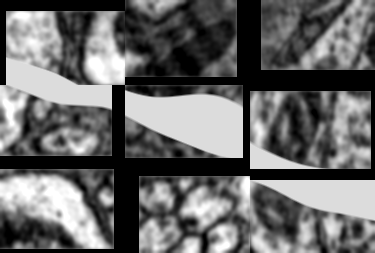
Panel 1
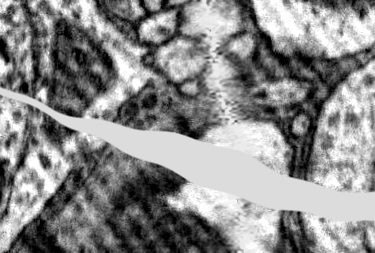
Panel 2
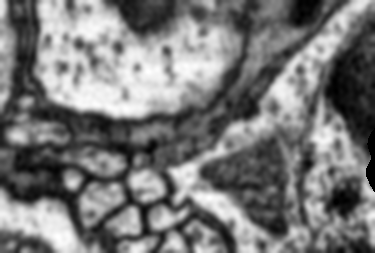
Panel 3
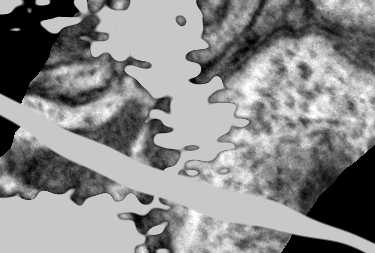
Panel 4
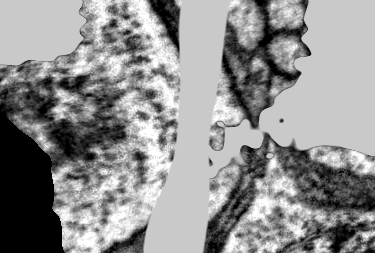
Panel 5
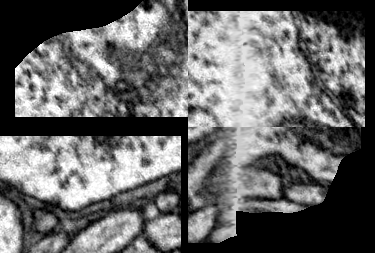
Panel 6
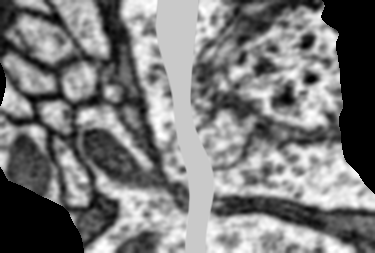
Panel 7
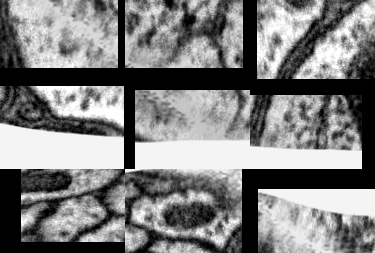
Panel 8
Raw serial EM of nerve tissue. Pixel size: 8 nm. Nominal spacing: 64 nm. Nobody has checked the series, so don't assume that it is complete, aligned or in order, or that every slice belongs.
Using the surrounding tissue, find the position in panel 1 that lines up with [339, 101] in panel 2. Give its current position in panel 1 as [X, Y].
[0, 134]

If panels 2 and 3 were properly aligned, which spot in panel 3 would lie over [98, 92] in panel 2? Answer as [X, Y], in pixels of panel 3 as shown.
[236, 159]

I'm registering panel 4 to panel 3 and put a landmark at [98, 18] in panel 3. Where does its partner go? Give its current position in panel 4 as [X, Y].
[323, 126]

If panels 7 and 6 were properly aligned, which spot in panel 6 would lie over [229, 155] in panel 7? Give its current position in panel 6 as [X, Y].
[204, 115]

